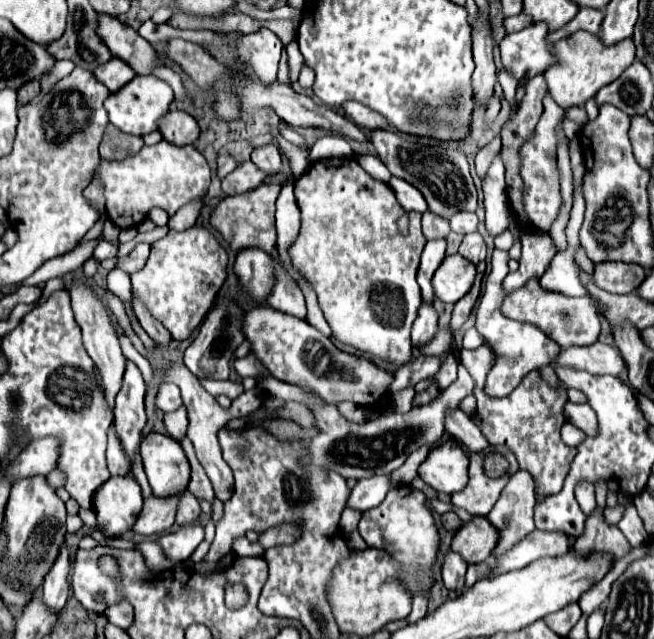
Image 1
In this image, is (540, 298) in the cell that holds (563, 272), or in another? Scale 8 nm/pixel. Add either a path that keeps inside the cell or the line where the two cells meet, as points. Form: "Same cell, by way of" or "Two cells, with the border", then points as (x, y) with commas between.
Two cells, with the border (540, 279), (543, 288), (551, 292), (565, 293), (567, 296), (587, 297), (591, 304), (598, 309)

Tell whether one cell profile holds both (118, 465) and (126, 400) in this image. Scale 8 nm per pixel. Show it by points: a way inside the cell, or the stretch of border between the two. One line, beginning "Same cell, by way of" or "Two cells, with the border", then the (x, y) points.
Two cells, with the border (113, 425), (115, 432), (117, 433), (117, 436), (119, 437), (121, 444), (123, 445), (125, 454), (128, 454), (131, 469)

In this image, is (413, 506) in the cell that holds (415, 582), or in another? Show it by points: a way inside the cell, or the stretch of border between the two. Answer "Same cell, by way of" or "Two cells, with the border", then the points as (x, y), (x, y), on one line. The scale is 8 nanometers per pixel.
Same cell, by way of (412, 579), (409, 556)

